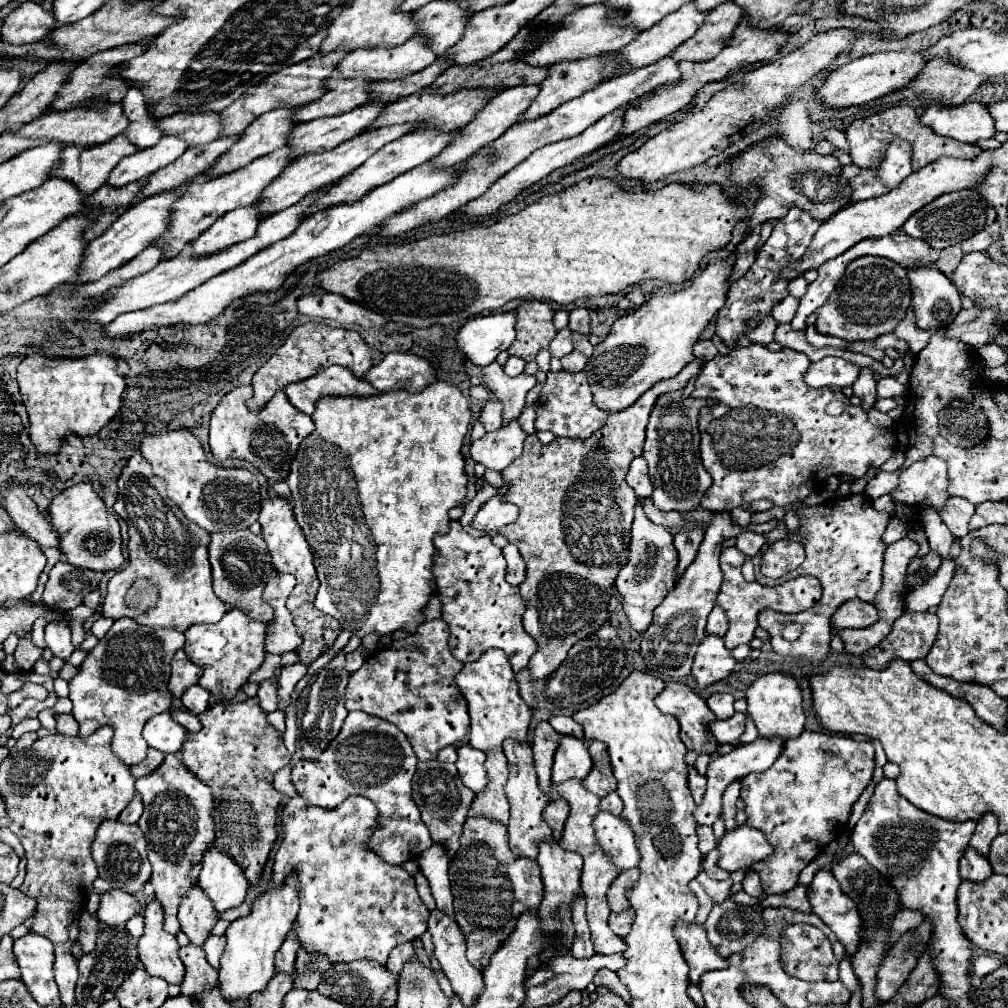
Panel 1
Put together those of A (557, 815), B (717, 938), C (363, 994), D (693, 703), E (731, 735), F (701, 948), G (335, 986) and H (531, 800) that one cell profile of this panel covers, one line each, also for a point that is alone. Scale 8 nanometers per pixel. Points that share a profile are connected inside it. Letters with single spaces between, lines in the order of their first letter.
A
B
C G
D
E
F
H

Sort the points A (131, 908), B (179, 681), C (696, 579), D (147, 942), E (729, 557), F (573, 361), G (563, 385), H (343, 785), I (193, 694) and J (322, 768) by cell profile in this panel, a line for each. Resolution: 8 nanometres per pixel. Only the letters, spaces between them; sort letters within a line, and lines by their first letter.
A
B
C
D
E
F
G
H J
I

